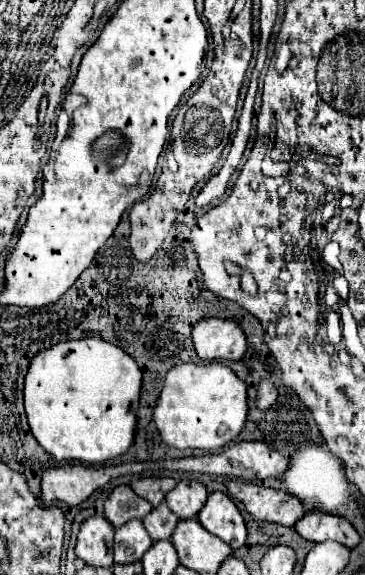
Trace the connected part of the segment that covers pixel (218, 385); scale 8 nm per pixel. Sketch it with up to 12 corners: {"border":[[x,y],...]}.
{"border":[[222,363],[166,373],[166,445],[218,451],[246,425],[246,383]]}

